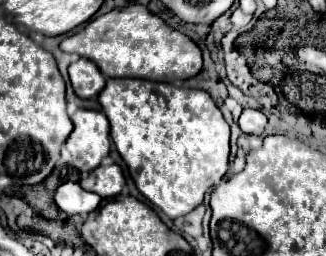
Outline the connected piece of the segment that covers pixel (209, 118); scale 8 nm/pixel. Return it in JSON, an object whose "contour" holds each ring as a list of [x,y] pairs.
{"contour":[[[109,78],[97,100],[109,118],[111,138],[117,152],[129,166],[139,192],[159,206],[171,220],[197,208],[203,202],[205,192],[225,176],[229,164],[229,124],[205,90],[185,86],[179,88],[173,84],[139,78]]]}

